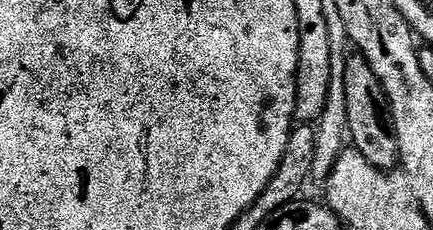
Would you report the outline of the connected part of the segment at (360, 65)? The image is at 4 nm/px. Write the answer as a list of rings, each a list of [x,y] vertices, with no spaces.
[[[358,52],[352,53],[347,60],[345,104],[347,105],[347,132],[350,145],[357,152],[361,152],[361,156],[365,156],[365,160],[369,160],[373,168],[394,171],[400,165],[400,161],[391,105],[385,96],[385,88],[381,80],[377,80],[373,68],[369,68],[369,64]]]

